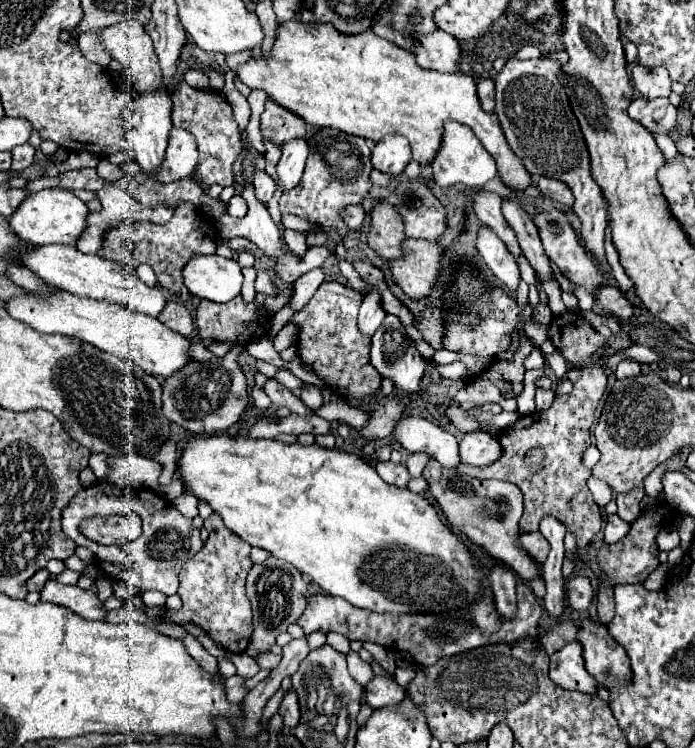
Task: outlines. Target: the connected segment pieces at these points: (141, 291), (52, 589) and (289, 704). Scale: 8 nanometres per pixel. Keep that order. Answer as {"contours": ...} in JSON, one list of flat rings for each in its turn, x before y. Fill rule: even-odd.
{"contours":[[[48,245,48,247,34,247,32,251,26,251,22,255,22,263,38,273,42,279,48,283,54,283,78,297,88,297,96,301,108,301,108,303,118,303,124,307,130,307,134,311,158,317,162,309,166,307,166,297,160,287,148,287,138,279,134,271,126,271,122,263,108,261,100,255,86,255,80,253,76,247,64,247,64,245]],[[50,579,42,589,42,601,64,605,90,621,102,621,106,617,106,609,96,593,90,589,80,589,78,585,62,585]],[[286,693,284,695,284,701,282,701,278,713,284,717,284,725,286,727,296,727,298,725,298,721,300,721,300,707,296,703,296,695,294,693,290,693,290,695]]]}

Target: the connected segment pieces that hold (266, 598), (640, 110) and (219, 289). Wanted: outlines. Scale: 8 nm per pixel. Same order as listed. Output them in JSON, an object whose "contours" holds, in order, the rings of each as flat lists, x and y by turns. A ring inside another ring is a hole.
{"contours":[[[270,557,268,563,252,567,246,579,246,593,254,611,254,633,246,653,250,657,256,657,258,653,270,651,270,647,276,643,276,635,286,631,288,625,296,623,296,619,304,613,308,605,308,585,296,567]],[[636,97,628,107,628,115,644,125,652,135,670,133,676,127,676,107,664,99]],[[194,255,184,271,184,285,190,293,226,303,240,295,242,289,242,269,236,259,226,259,220,255]]]}

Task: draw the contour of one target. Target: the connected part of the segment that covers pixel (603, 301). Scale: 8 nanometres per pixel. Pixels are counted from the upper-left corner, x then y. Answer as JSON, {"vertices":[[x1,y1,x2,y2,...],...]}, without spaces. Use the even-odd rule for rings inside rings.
{"vertices":[[608,285,608,287,602,287,594,295,594,309,592,311,628,319,634,313,634,303,628,293,622,293,616,285]]}

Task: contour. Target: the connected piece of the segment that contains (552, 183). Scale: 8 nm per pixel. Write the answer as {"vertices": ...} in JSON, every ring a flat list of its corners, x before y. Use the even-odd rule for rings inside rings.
{"vertices":[[540,177,538,189,540,189,544,195,548,195,550,199,554,199,556,203,564,205,564,207,572,207,572,205,574,205,574,195,572,195,570,187,568,187,566,183,562,183,562,181]]}

